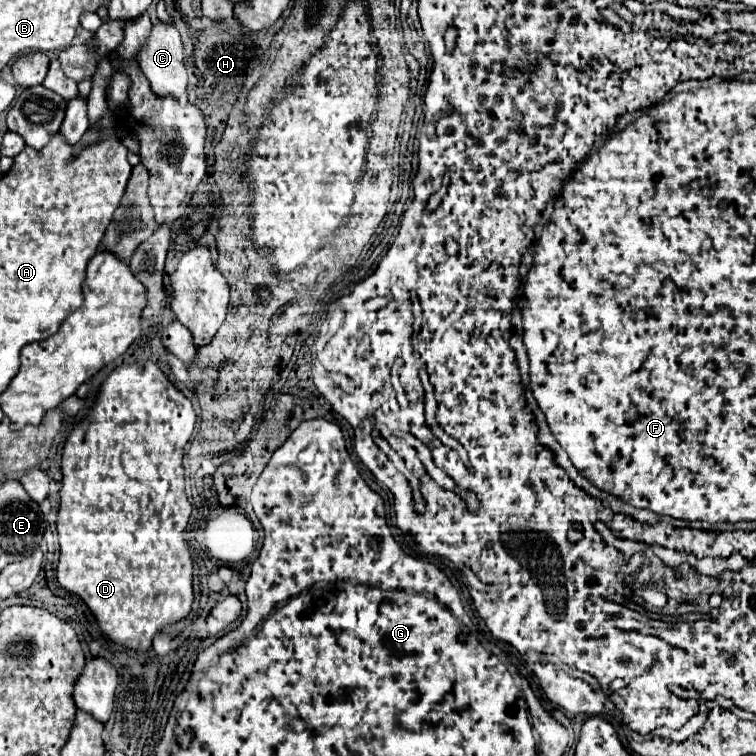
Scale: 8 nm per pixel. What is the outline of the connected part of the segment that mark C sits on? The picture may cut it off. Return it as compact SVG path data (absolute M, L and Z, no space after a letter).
M159 22L151 28L151 34L147 42L141 46L139 54L135 56L139 68L143 70L145 78L151 82L151 88L155 90L157 96L175 96L183 98L187 90L187 72L185 72L185 62L183 62L183 46L181 46L181 36L173 22Z

